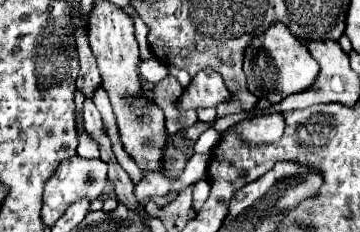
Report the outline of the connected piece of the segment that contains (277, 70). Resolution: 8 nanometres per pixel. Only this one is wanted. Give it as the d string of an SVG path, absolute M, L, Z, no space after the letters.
M273 22L265 32L255 34L251 44L245 48L243 72L247 76L249 92L259 98L267 98L271 104L275 104L289 94L307 90L307 86L315 82L319 64L309 54L305 44L301 44L283 22Z

